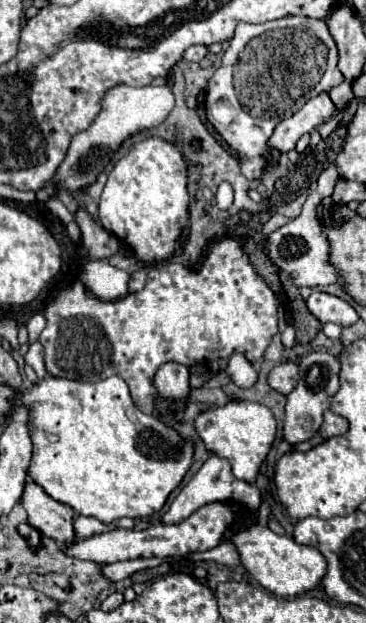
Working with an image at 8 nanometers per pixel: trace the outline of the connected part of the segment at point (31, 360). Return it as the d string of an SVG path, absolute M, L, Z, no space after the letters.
M33 343L29 345L29 351L25 353L25 363L29 363L37 377L45 377L47 371L45 371L45 365L43 365L43 345L41 343Z

